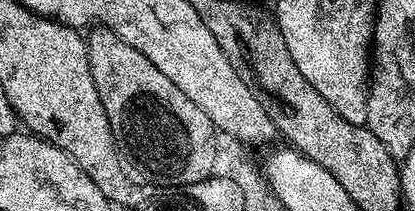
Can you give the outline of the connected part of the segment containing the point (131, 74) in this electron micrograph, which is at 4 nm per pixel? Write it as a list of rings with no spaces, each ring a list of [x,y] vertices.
[[[95,27],[86,34],[89,51],[89,67],[93,71],[93,83],[97,83],[97,95],[101,95],[101,107],[105,107],[105,115],[109,119],[109,127],[113,131],[115,150],[123,168],[132,178],[140,182],[152,181],[155,185],[184,187],[201,183],[213,173],[215,124],[189,99],[167,76],[161,75],[137,47],[129,47],[125,39],[113,35],[113,31]]]

